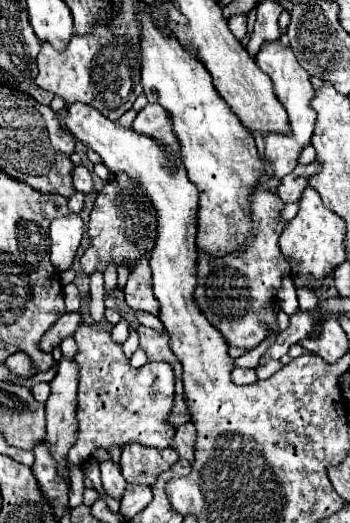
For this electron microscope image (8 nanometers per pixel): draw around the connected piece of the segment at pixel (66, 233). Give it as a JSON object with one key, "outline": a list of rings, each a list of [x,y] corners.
{"outline":[[[69,212],[63,218],[55,218],[49,226],[51,238],[51,262],[57,270],[67,270],[77,254],[83,238],[83,220],[77,212]]]}

